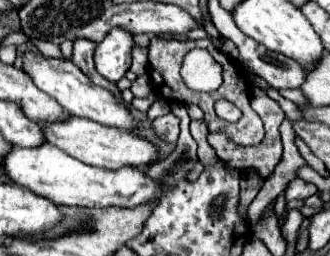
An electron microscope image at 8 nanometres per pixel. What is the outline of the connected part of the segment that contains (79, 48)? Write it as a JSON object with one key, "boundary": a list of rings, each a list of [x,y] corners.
{"boundary":[[[76,38],[76,40],[74,40],[74,50],[72,50],[72,62],[76,62],[76,66],[80,66],[80,70],[82,70],[94,84],[110,90],[110,92],[124,104],[118,86],[116,86],[114,82],[106,82],[106,78],[96,72],[96,66],[94,66],[94,48],[96,48],[96,42],[90,42],[90,40],[86,40],[86,38]]]}

